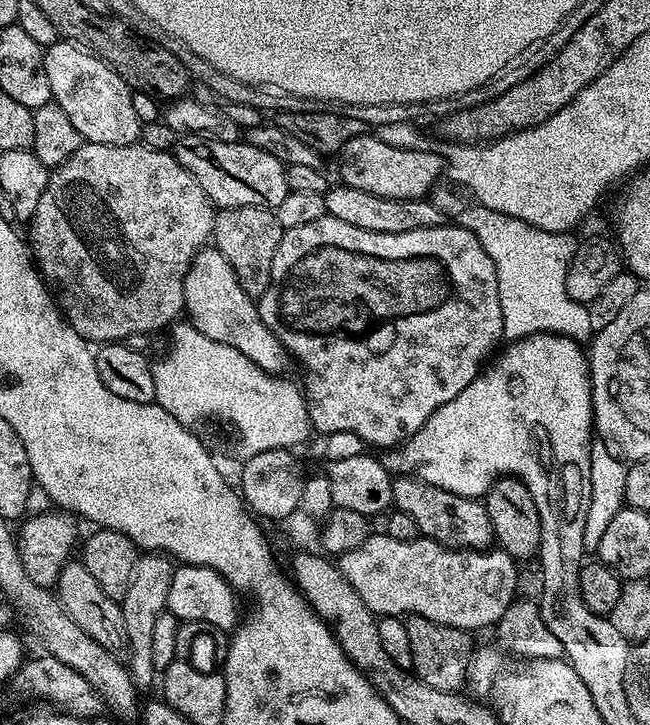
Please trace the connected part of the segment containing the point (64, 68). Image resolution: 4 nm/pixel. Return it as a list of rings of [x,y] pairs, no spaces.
[[[57,42],[46,48],[44,65],[53,101],[66,110],[81,141],[110,146],[126,146],[139,141],[142,125],[134,114],[133,88],[105,61],[73,43]]]

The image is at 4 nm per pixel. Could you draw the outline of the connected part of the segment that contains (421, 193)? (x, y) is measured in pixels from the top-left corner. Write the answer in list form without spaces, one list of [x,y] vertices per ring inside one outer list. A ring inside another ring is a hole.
[[[365,134],[350,138],[338,154],[340,160],[339,179],[358,190],[378,194],[382,198],[410,198],[419,200],[429,195],[428,191],[436,184],[446,168],[443,155],[436,152],[422,152],[419,147],[410,150],[398,150],[398,146],[386,146],[375,134]]]

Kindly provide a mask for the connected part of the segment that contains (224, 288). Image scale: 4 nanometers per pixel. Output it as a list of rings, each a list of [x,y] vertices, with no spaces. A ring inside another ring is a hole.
[[[215,246],[201,248],[192,259],[192,264],[184,279],[184,312],[191,324],[202,334],[206,334],[206,338],[214,338],[214,342],[226,342],[226,346],[234,346],[234,350],[238,350],[238,354],[246,354],[246,358],[250,358],[250,362],[254,362],[254,366],[258,366],[263,372],[287,373],[284,371],[287,370],[289,361],[286,359],[283,346],[272,337],[272,333],[260,320],[257,301],[248,296],[246,290],[242,290],[230,262],[226,262],[226,258],[222,258],[222,254]]]

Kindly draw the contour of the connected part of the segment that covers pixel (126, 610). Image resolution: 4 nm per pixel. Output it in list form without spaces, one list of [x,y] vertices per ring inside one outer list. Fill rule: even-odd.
[[[145,551],[137,555],[134,562],[134,574],[130,574],[130,586],[126,586],[126,594],[120,605],[126,622],[126,653],[128,652],[126,667],[137,689],[140,690],[150,687],[152,679],[155,676],[157,679],[158,676],[154,657],[150,655],[150,645],[154,631],[154,618],[168,607],[173,571],[173,561],[159,552]]]

